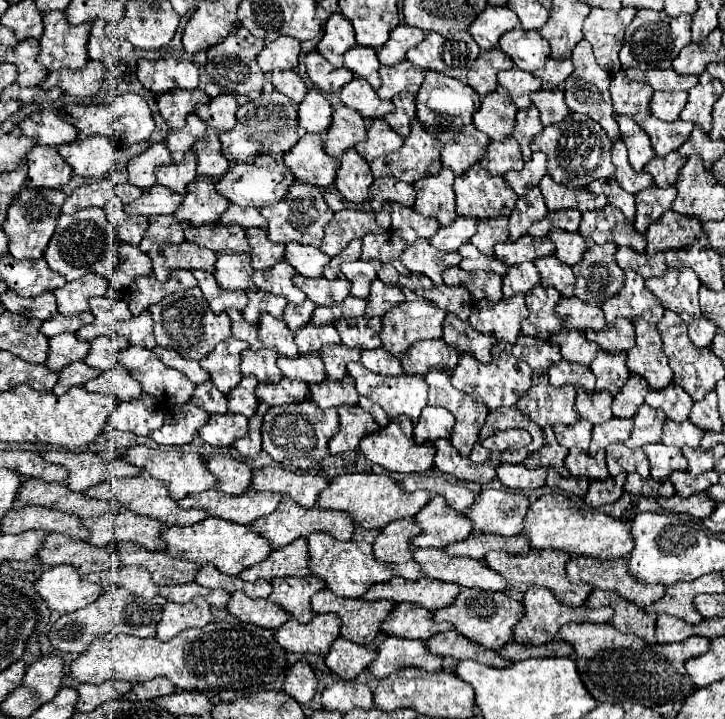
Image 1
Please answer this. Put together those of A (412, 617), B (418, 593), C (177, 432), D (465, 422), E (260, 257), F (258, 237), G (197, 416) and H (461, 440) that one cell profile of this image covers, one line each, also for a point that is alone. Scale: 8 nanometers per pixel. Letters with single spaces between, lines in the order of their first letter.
A
B
C G
D H
E F

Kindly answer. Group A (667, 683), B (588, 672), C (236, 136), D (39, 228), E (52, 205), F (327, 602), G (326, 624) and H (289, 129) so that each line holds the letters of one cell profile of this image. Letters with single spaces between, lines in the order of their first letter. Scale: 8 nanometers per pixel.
A B
C H
D E
F
G

